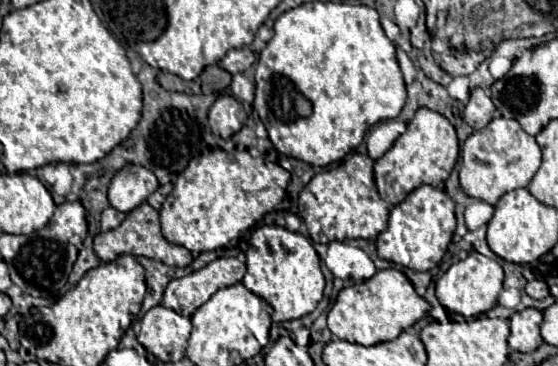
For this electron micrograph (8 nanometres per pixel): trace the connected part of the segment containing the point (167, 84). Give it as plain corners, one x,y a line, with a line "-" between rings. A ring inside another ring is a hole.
159,71
157,73
157,81
163,89
167,91
187,91
187,83
173,75
173,73
167,73
167,71

